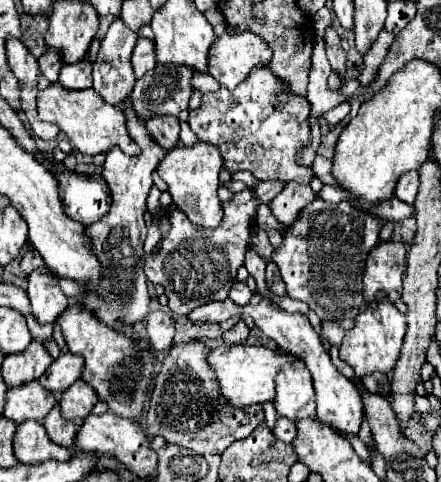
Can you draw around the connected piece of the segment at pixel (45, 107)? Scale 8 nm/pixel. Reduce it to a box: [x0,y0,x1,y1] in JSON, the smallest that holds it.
[38,82,140,156]

